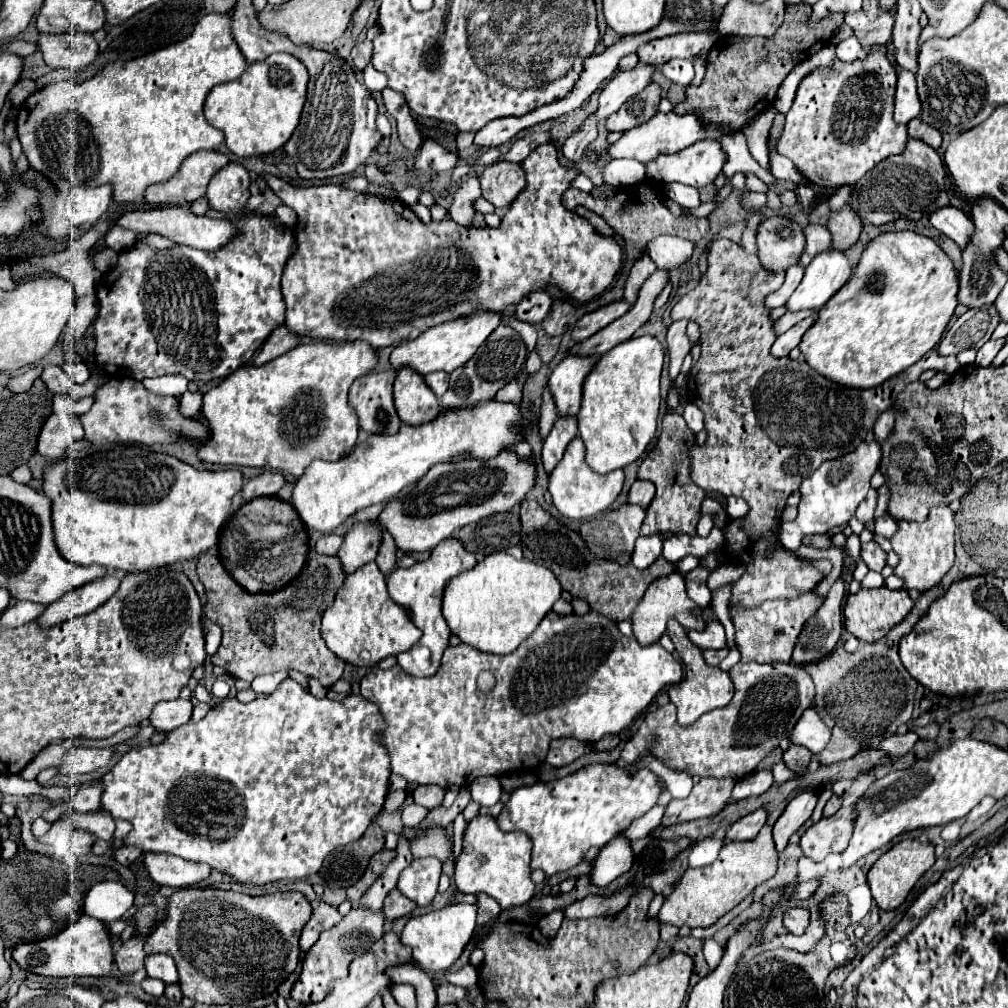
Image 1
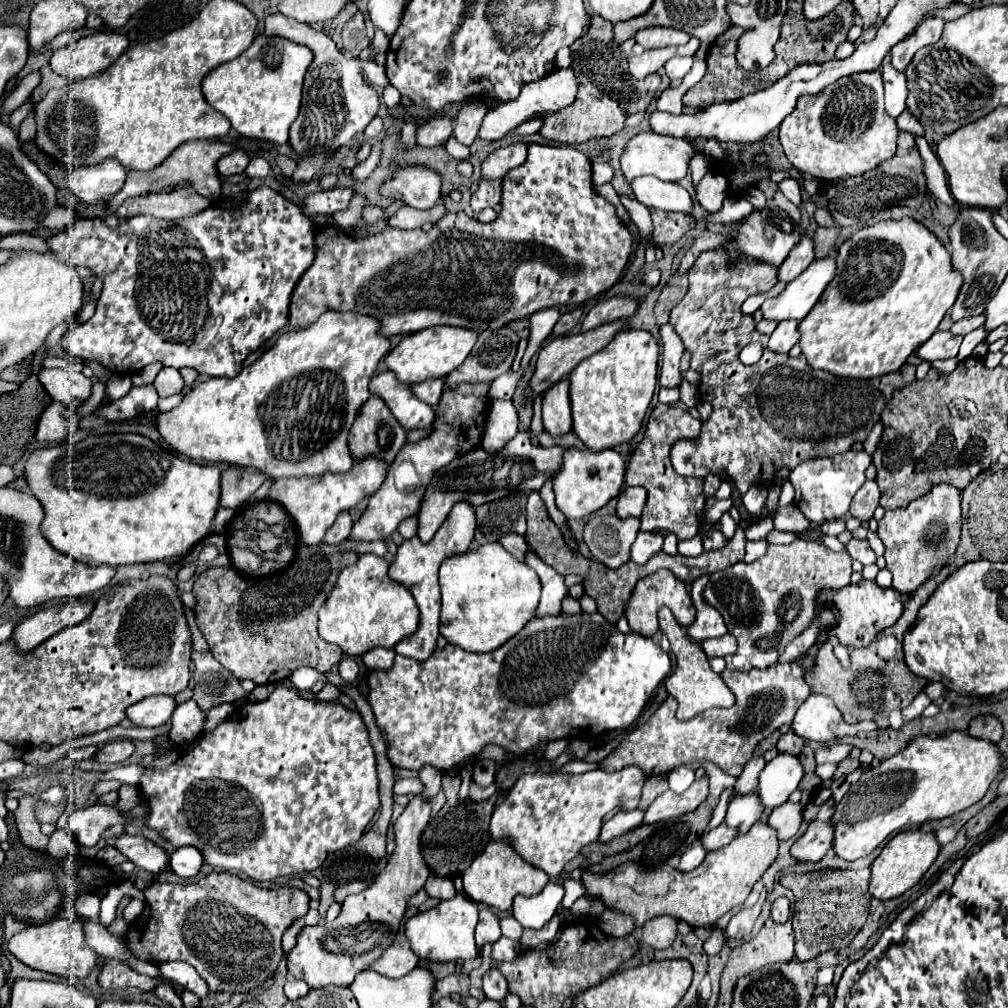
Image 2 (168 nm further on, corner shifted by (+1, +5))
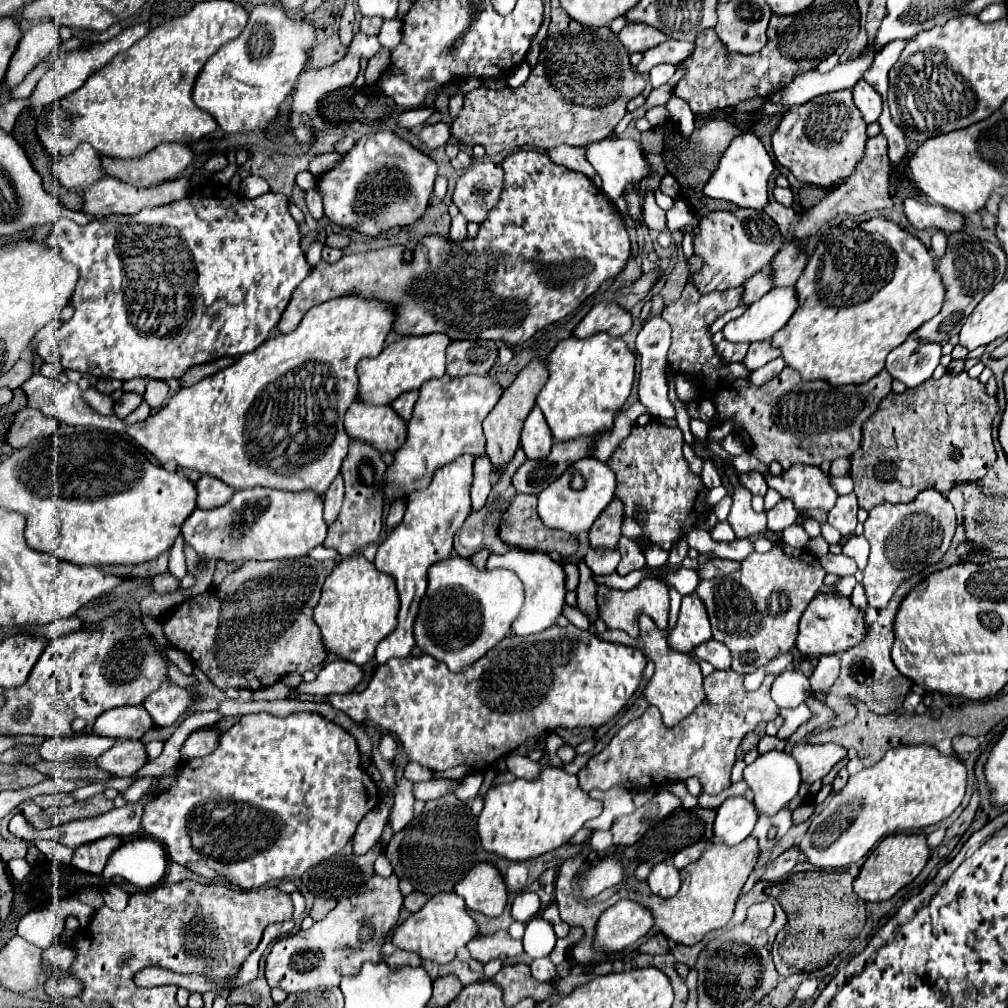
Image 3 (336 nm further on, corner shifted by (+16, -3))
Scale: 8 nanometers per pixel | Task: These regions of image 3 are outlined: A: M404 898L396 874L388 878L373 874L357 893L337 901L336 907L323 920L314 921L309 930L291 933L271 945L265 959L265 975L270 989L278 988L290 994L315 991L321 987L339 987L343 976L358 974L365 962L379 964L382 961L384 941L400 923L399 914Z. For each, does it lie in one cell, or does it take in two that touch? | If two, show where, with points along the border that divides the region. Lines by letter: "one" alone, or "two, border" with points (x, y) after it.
A: one

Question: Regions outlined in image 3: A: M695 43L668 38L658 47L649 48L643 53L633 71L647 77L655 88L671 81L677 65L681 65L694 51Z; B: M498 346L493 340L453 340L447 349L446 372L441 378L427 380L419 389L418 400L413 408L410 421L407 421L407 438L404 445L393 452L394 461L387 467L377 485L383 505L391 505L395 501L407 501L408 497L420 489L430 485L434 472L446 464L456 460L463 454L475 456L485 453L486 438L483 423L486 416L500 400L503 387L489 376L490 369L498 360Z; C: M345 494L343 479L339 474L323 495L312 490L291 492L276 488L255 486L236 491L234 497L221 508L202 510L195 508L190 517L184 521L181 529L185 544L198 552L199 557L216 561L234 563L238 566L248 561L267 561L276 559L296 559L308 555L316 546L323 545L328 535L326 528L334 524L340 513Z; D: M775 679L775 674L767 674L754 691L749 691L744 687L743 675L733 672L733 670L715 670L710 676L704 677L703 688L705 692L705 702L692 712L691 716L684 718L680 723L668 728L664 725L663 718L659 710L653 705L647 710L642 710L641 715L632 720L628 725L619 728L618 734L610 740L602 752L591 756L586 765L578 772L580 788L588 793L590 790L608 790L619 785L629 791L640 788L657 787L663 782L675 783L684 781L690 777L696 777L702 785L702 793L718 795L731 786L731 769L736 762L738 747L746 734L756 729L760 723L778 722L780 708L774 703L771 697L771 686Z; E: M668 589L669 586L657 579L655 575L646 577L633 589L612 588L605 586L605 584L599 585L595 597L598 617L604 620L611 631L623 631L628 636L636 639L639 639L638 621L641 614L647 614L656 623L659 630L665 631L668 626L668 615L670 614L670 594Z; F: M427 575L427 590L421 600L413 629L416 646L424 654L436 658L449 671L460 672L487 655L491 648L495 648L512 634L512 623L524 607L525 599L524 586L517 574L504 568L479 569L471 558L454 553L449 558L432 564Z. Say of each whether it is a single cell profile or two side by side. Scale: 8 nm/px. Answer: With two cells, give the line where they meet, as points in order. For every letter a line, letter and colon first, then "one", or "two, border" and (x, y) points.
A: two, border (676, 65), (667, 62), (657, 63), (648, 72), (647, 77)
B: two, border (445, 372), (452, 377), (471, 374), (488, 375)
C: two, border (323, 495), (322, 518), (326, 527)
D: one
E: one
F: one

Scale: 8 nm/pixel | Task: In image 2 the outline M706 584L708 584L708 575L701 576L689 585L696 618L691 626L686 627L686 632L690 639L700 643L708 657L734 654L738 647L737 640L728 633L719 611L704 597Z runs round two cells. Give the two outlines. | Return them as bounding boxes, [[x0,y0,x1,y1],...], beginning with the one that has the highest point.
[[686,575,728,643],[700,633,738,657]]

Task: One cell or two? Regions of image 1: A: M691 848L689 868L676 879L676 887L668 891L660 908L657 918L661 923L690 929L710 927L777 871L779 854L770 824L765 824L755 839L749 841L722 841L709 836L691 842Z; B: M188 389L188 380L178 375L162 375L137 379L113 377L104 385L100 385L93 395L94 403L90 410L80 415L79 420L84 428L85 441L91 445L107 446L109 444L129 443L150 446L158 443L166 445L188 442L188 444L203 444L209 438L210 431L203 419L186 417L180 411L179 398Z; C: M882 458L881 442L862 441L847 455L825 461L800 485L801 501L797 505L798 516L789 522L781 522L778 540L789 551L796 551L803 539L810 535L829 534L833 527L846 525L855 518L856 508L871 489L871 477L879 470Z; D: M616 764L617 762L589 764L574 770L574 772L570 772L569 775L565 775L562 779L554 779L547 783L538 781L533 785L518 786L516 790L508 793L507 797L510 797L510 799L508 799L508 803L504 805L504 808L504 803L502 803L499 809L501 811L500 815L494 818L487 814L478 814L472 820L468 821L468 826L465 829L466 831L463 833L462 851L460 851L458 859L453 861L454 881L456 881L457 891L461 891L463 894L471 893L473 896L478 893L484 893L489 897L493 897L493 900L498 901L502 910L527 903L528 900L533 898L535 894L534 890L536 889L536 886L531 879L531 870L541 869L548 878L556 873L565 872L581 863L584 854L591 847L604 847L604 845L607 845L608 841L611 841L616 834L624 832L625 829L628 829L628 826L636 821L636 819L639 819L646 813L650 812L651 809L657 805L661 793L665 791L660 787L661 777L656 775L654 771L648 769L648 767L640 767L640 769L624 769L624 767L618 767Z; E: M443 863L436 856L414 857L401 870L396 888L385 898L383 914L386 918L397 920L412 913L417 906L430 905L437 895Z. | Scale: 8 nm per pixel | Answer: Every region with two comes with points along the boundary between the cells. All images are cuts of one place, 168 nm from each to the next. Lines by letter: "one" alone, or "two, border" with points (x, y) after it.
A: two, border (724, 840), (717, 856), (712, 862), (705, 866), (689, 868)
B: two, border (140, 382), (147, 390), (154, 393), (168, 394), (178, 398)
C: one
D: two, border (495, 817), (495, 822), (503, 830), (521, 830), (529, 838), (532, 843), (531, 869)
E: two, border (396, 888), (407, 897), (416, 906)

